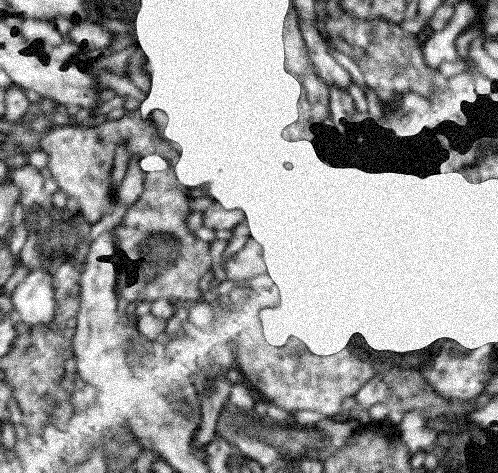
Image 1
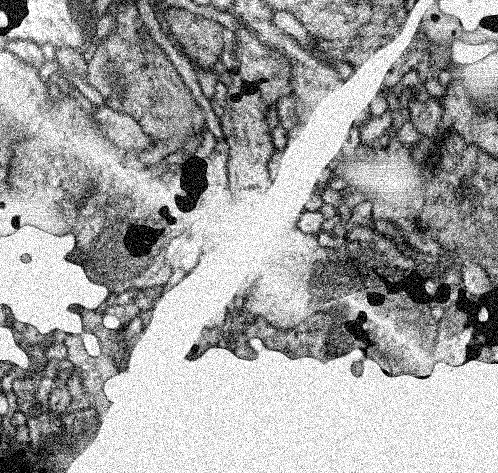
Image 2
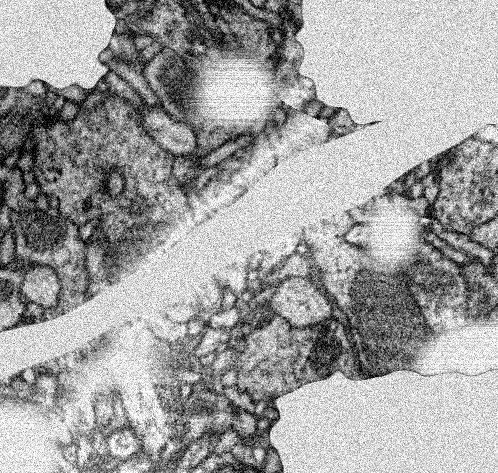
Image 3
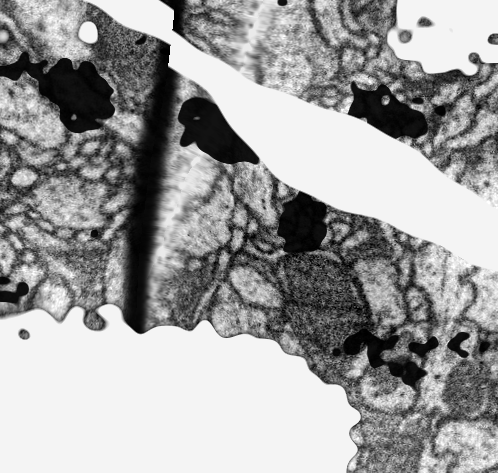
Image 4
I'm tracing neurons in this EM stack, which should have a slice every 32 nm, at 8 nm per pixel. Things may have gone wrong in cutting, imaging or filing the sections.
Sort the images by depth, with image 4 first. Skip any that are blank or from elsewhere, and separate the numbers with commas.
4, 1, 3, 2

